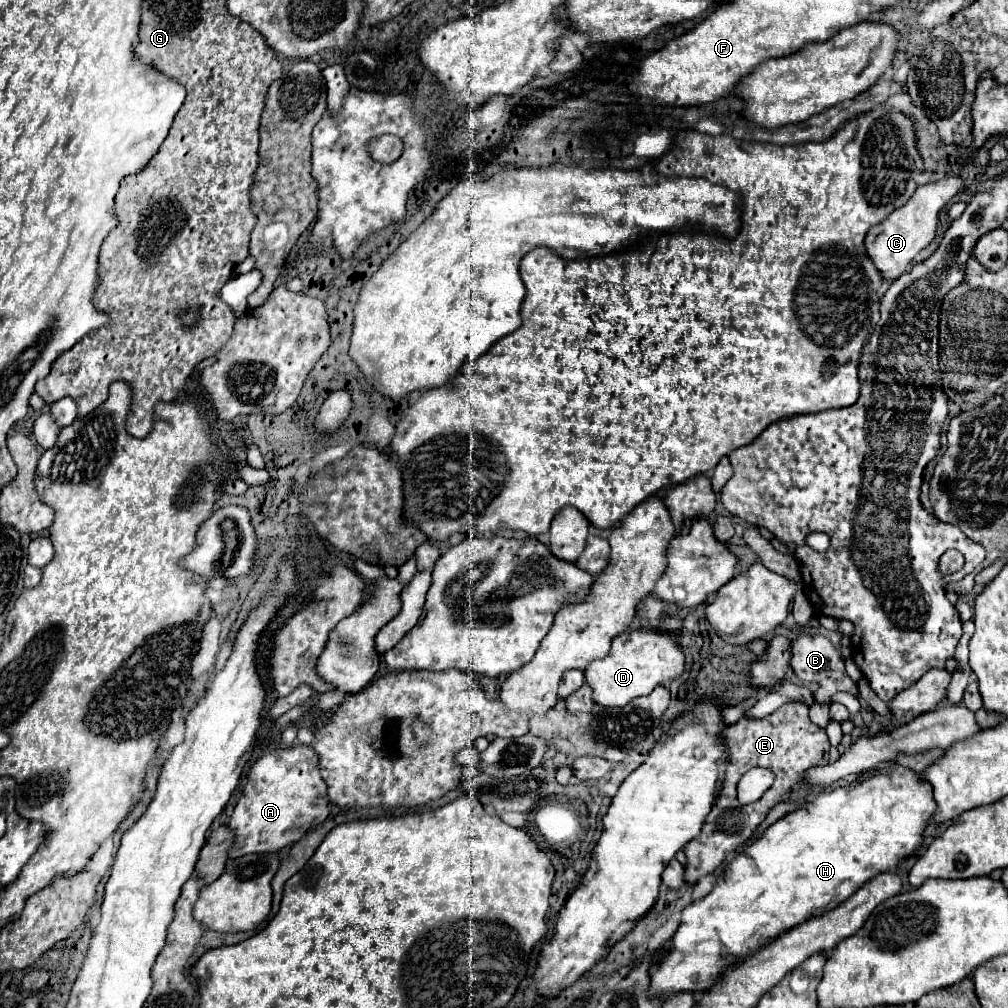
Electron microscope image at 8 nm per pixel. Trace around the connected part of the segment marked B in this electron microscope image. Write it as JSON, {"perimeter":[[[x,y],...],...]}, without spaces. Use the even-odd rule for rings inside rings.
{"perimeter":[[[801,633],[795,637],[793,641],[793,657],[791,657],[791,667],[795,671],[795,675],[803,681],[803,683],[811,683],[815,681],[819,685],[819,689],[815,691],[815,699],[827,703],[829,697],[837,691],[849,691],[851,695],[857,695],[857,685],[849,679],[849,675],[845,673],[845,663],[839,655],[839,651],[831,645],[831,641],[825,635],[807,635]]]}

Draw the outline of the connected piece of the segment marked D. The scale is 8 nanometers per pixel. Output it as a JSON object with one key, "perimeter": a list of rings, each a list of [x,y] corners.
{"perimeter":[[[625,631],[611,643],[609,653],[603,659],[595,659],[585,667],[585,683],[593,689],[593,703],[599,707],[623,707],[631,699],[649,695],[657,685],[667,679],[675,679],[683,673],[685,655],[677,645],[677,639],[655,635],[655,631]]]}

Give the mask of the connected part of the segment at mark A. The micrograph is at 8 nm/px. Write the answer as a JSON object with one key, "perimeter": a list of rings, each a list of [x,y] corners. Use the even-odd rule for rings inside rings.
{"perimeter":[[[309,747],[267,751],[251,765],[243,795],[229,819],[227,827],[235,831],[235,843],[229,849],[229,857],[237,859],[249,853],[277,853],[283,847],[295,845],[311,827],[323,823],[327,815],[327,783],[319,775],[317,755]]]}

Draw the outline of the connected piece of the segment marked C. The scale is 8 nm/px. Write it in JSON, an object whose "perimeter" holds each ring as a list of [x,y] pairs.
{"perimeter":[[[945,177],[937,183],[917,187],[917,191],[903,207],[895,209],[885,221],[867,231],[865,249],[875,269],[881,273],[883,281],[895,281],[899,275],[903,275],[903,271],[909,267],[909,261],[933,241],[937,229],[937,215],[941,207],[945,207],[953,199],[953,195],[961,191],[961,187],[963,181],[959,177]]]}

